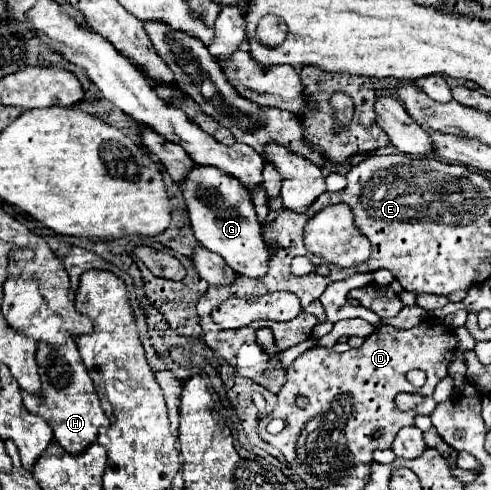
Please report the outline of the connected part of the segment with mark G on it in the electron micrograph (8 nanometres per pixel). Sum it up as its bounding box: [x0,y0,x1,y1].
[179,167,269,277]

